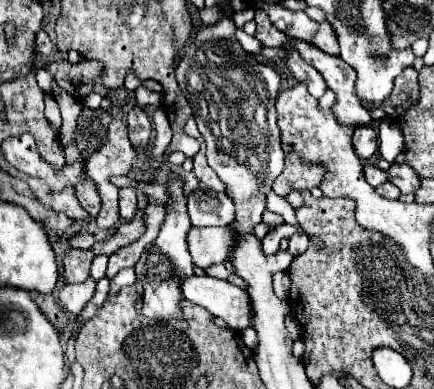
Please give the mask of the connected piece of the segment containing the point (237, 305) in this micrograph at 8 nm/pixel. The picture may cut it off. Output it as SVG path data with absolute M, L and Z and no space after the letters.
M210 276L184 278L178 288L186 300L206 308L212 316L222 318L230 328L240 332L250 326L250 300L246 290Z

